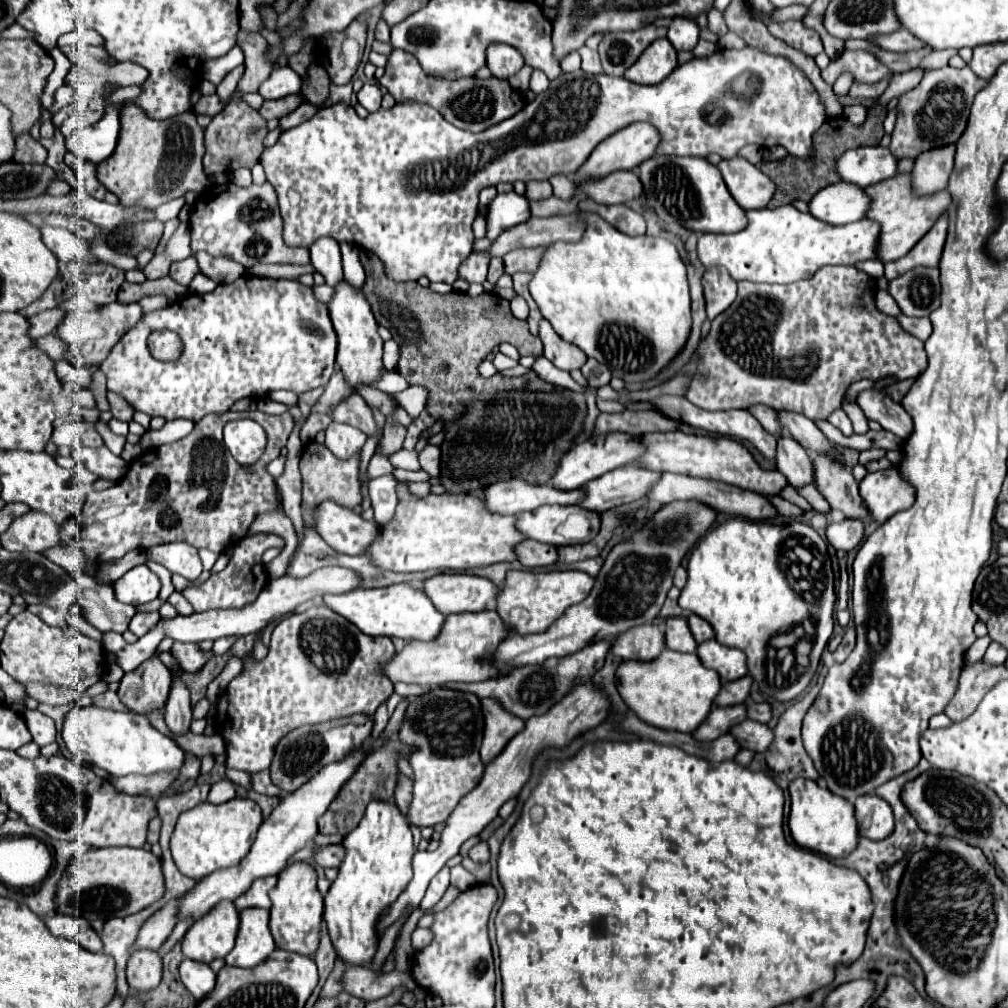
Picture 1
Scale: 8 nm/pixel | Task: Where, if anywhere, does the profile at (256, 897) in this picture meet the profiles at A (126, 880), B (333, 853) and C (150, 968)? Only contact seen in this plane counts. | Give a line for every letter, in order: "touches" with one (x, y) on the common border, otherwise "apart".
A: apart
B: apart
C: apart

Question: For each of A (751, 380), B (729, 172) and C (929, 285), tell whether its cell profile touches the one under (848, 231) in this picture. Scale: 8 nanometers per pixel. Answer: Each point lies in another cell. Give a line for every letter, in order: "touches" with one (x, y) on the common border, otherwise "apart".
A: touches (799, 279)
B: touches (756, 208)
C: apart

